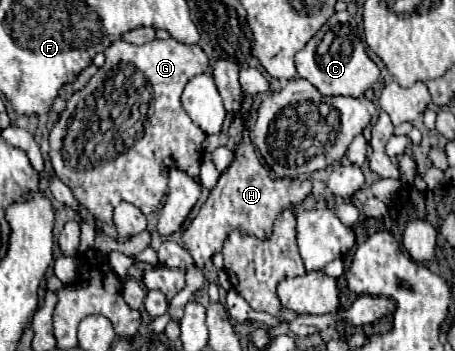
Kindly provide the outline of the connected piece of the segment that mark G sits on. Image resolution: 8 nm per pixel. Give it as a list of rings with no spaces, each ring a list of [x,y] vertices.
[[[175,38],[135,46],[117,40],[105,50],[105,66],[89,80],[89,84],[67,100],[67,108],[49,134],[49,158],[59,180],[73,192],[77,202],[103,224],[113,226],[113,210],[125,200],[135,204],[149,216],[167,196],[167,176],[161,174],[163,158],[171,156],[175,166],[183,166],[197,178],[205,134],[199,130],[181,106],[183,86],[197,74],[209,70],[209,58],[201,46],[187,46]]]

